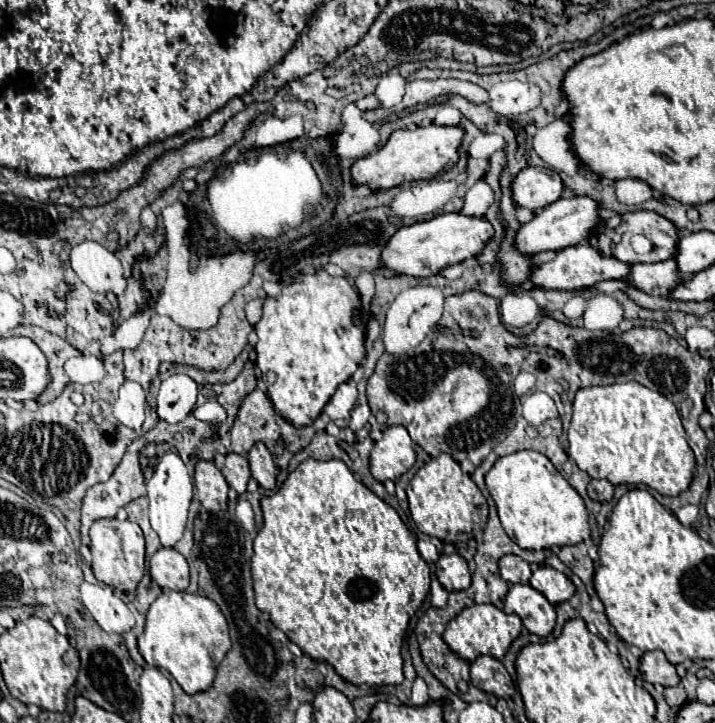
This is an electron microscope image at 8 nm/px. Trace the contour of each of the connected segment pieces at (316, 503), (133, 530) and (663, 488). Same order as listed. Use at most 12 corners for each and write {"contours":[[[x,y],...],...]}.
{"contours":[[[339,461],[261,499],[259,611],[399,685],[431,571]],[[133,521],[91,525],[93,573],[119,591],[145,575],[145,539]],[[637,381],[577,391],[569,457],[669,497],[695,469],[675,405]]]}

